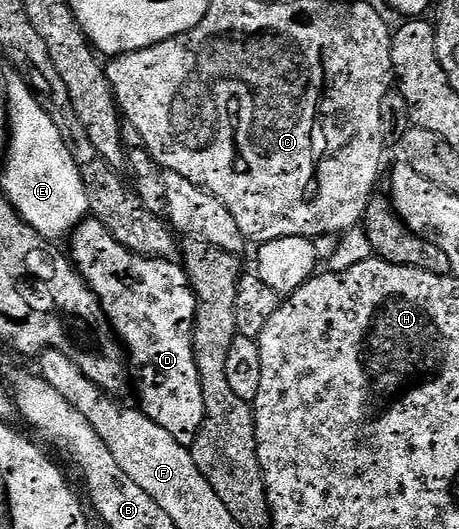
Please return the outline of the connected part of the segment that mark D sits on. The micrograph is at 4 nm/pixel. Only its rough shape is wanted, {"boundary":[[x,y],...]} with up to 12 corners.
{"boundary":[[94,217],[69,258],[179,443],[205,417],[195,299],[171,259]]}

